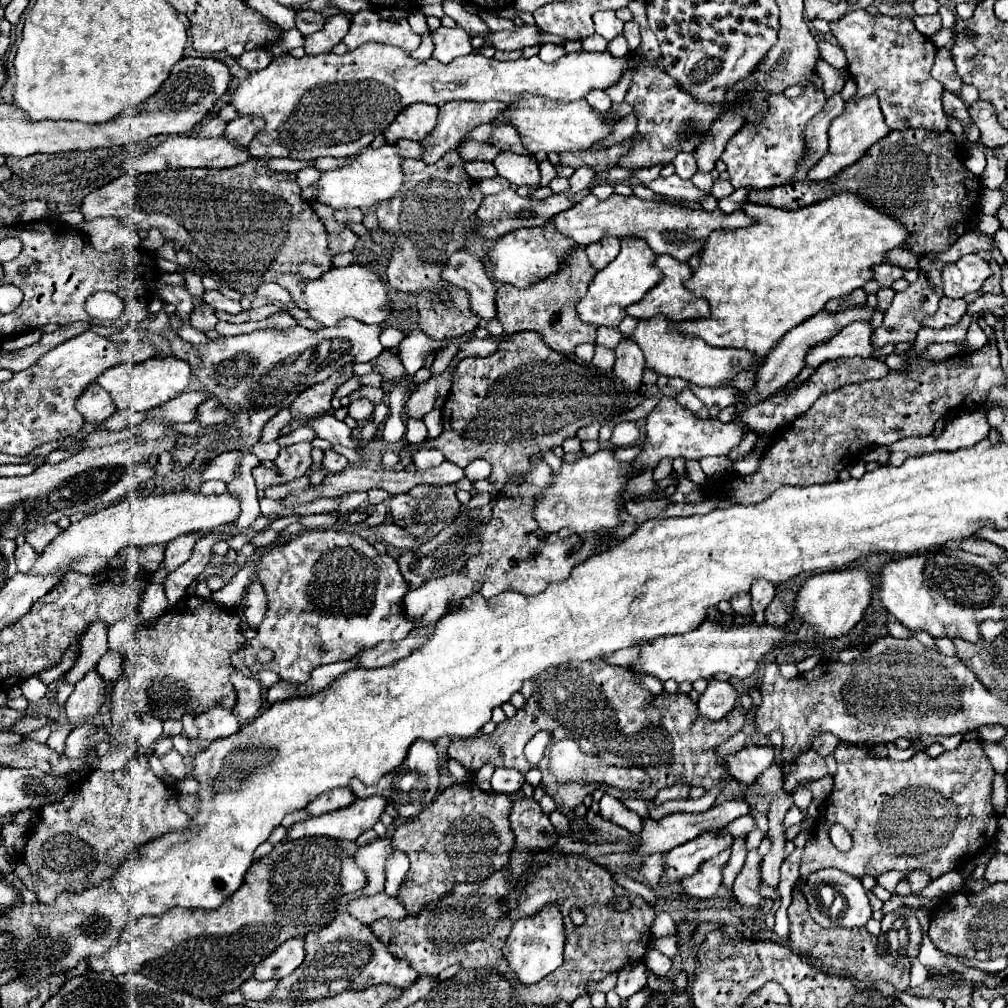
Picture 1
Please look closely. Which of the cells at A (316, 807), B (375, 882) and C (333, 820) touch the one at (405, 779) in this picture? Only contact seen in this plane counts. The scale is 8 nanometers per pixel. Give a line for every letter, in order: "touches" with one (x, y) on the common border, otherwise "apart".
A: touches (351, 791)
B: apart
C: touches (371, 795)

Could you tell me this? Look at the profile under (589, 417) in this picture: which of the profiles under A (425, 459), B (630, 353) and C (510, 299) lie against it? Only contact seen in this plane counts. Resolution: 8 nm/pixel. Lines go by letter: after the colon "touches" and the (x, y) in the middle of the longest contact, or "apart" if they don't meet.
A: touches (437, 449)
B: touches (623, 383)
C: touches (544, 342)

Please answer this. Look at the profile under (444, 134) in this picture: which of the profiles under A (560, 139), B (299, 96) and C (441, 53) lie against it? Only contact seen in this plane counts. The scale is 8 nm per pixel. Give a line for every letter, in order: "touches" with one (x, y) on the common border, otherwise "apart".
A: touches (500, 114)
B: touches (475, 101)
C: apart

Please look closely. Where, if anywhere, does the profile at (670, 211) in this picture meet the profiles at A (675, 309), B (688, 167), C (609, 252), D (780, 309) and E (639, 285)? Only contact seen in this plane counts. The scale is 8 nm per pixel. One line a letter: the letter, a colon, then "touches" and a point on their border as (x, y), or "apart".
A: touches (673, 257)
B: apart
C: touches (603, 238)
D: touches (730, 229)
E: touches (644, 239)

